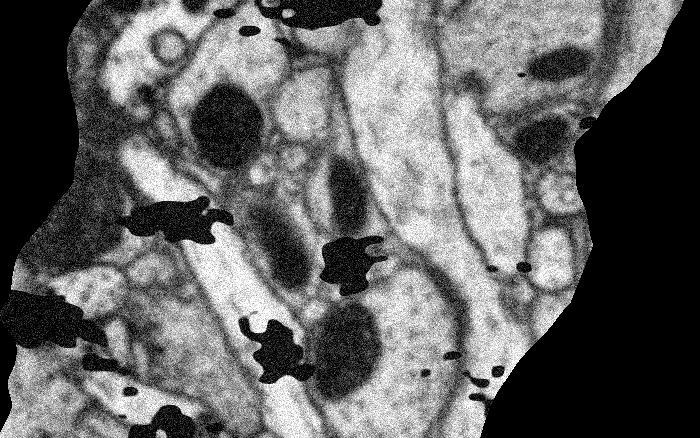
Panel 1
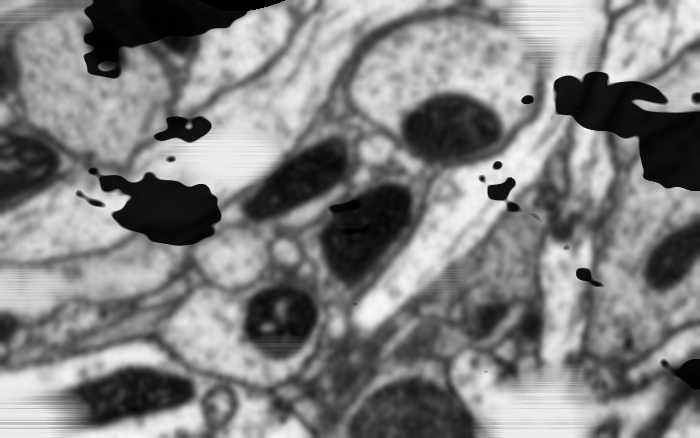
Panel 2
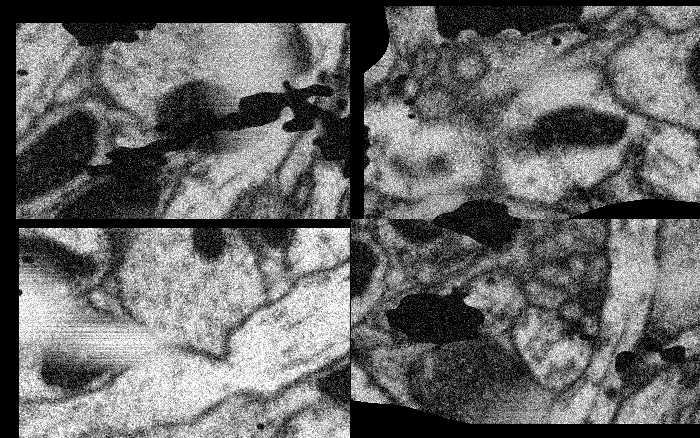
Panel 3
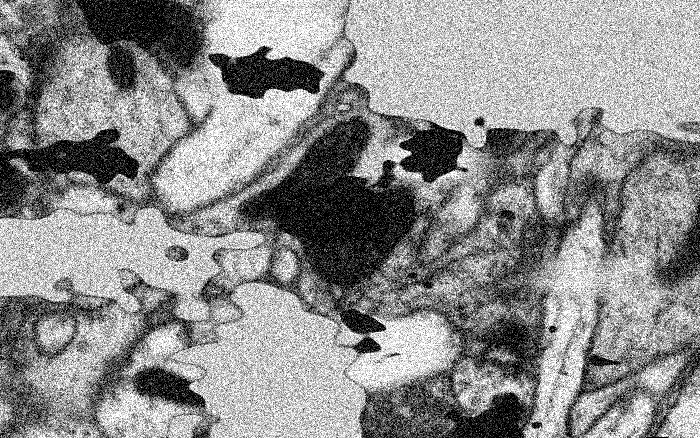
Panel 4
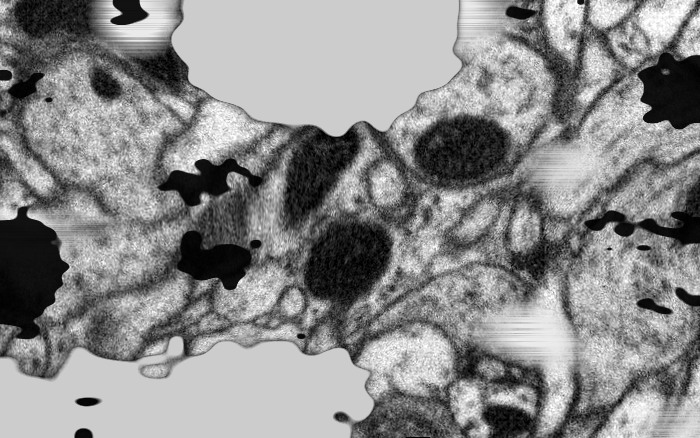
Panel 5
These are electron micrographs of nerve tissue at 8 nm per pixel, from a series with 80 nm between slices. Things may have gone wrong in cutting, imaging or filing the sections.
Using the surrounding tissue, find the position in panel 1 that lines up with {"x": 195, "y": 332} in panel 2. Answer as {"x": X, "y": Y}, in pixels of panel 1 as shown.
{"x": 244, "y": 48}

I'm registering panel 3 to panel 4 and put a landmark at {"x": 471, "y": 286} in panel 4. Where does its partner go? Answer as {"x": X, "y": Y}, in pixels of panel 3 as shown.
{"x": 543, "y": 244}

